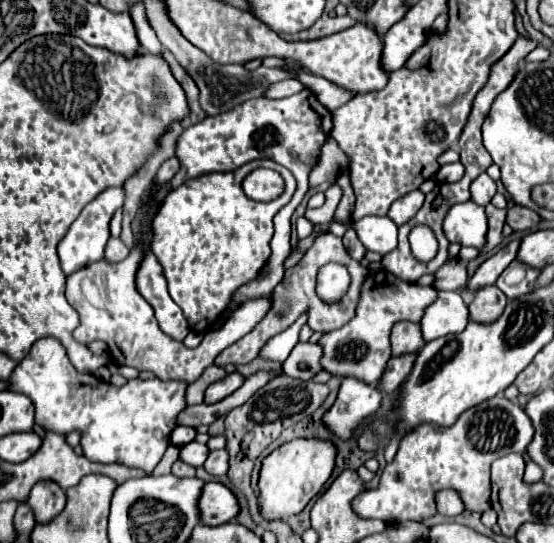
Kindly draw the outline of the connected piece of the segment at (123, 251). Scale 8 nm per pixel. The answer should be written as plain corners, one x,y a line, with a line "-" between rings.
110,240
106,246
106,260
110,260
110,262
124,260
128,254
130,254
130,248
126,248
126,244
122,240

